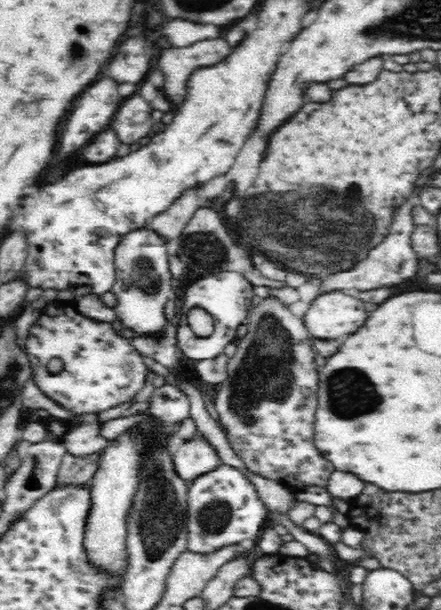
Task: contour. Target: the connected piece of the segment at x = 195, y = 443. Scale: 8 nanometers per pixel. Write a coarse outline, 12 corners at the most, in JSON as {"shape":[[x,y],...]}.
{"shape":[[200,433],[173,456],[187,482],[220,464],[216,450]]}

